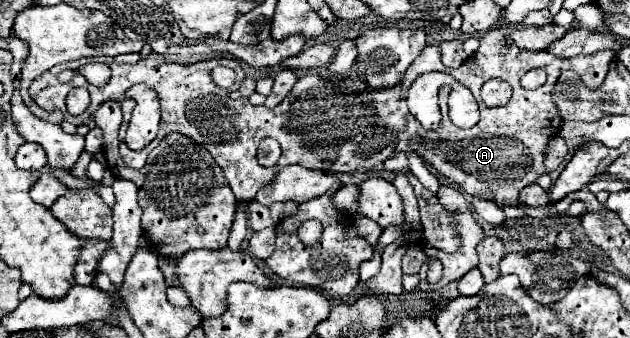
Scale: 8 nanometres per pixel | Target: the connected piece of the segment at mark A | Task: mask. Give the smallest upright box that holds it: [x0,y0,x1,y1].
[30,28,614,206]

